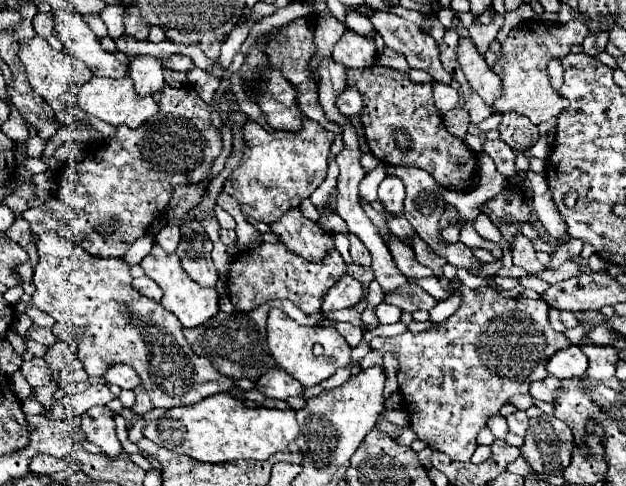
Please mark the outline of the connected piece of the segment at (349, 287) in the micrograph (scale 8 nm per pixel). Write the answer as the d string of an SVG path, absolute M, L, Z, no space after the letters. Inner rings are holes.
M342 275L342 279L328 289L324 303L322 303L322 311L330 313L330 311L338 311L338 309L346 309L356 305L360 299L364 297L364 287L360 281L356 281L350 275Z

